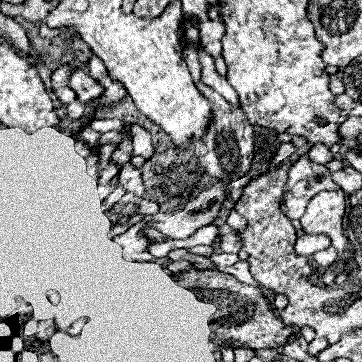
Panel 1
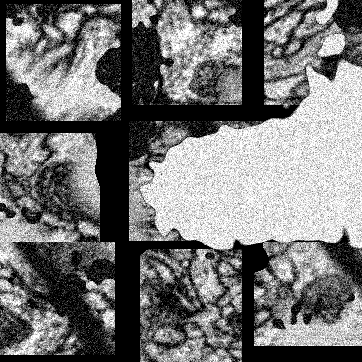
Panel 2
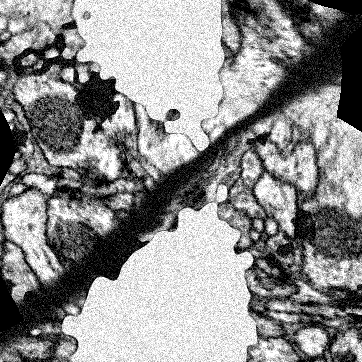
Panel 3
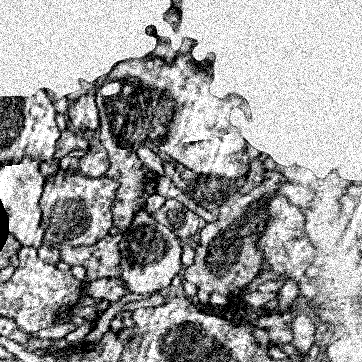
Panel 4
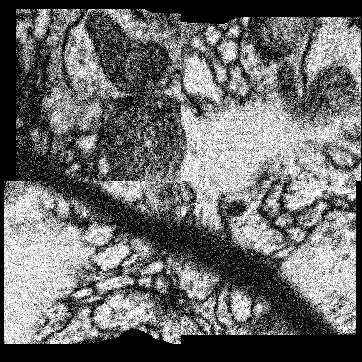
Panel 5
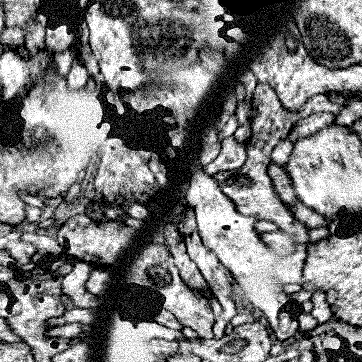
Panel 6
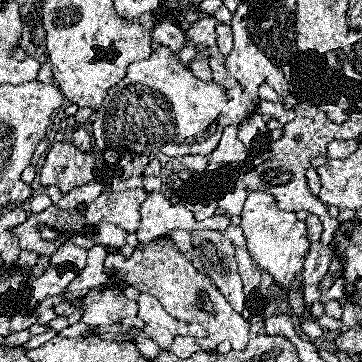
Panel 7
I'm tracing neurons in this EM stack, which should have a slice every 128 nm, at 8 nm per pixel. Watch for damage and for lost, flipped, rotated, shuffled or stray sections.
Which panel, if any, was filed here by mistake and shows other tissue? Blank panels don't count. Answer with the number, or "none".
none

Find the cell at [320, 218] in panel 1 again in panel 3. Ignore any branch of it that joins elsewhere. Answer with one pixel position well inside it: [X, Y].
[280, 202]

